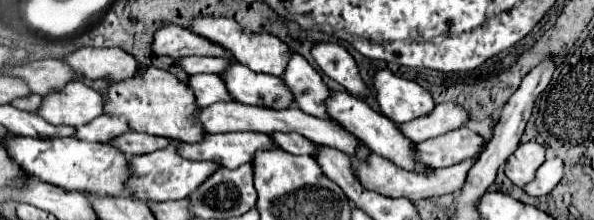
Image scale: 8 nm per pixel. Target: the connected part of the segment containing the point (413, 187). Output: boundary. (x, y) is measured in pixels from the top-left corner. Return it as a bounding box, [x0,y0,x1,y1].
[351,153,475,201]

